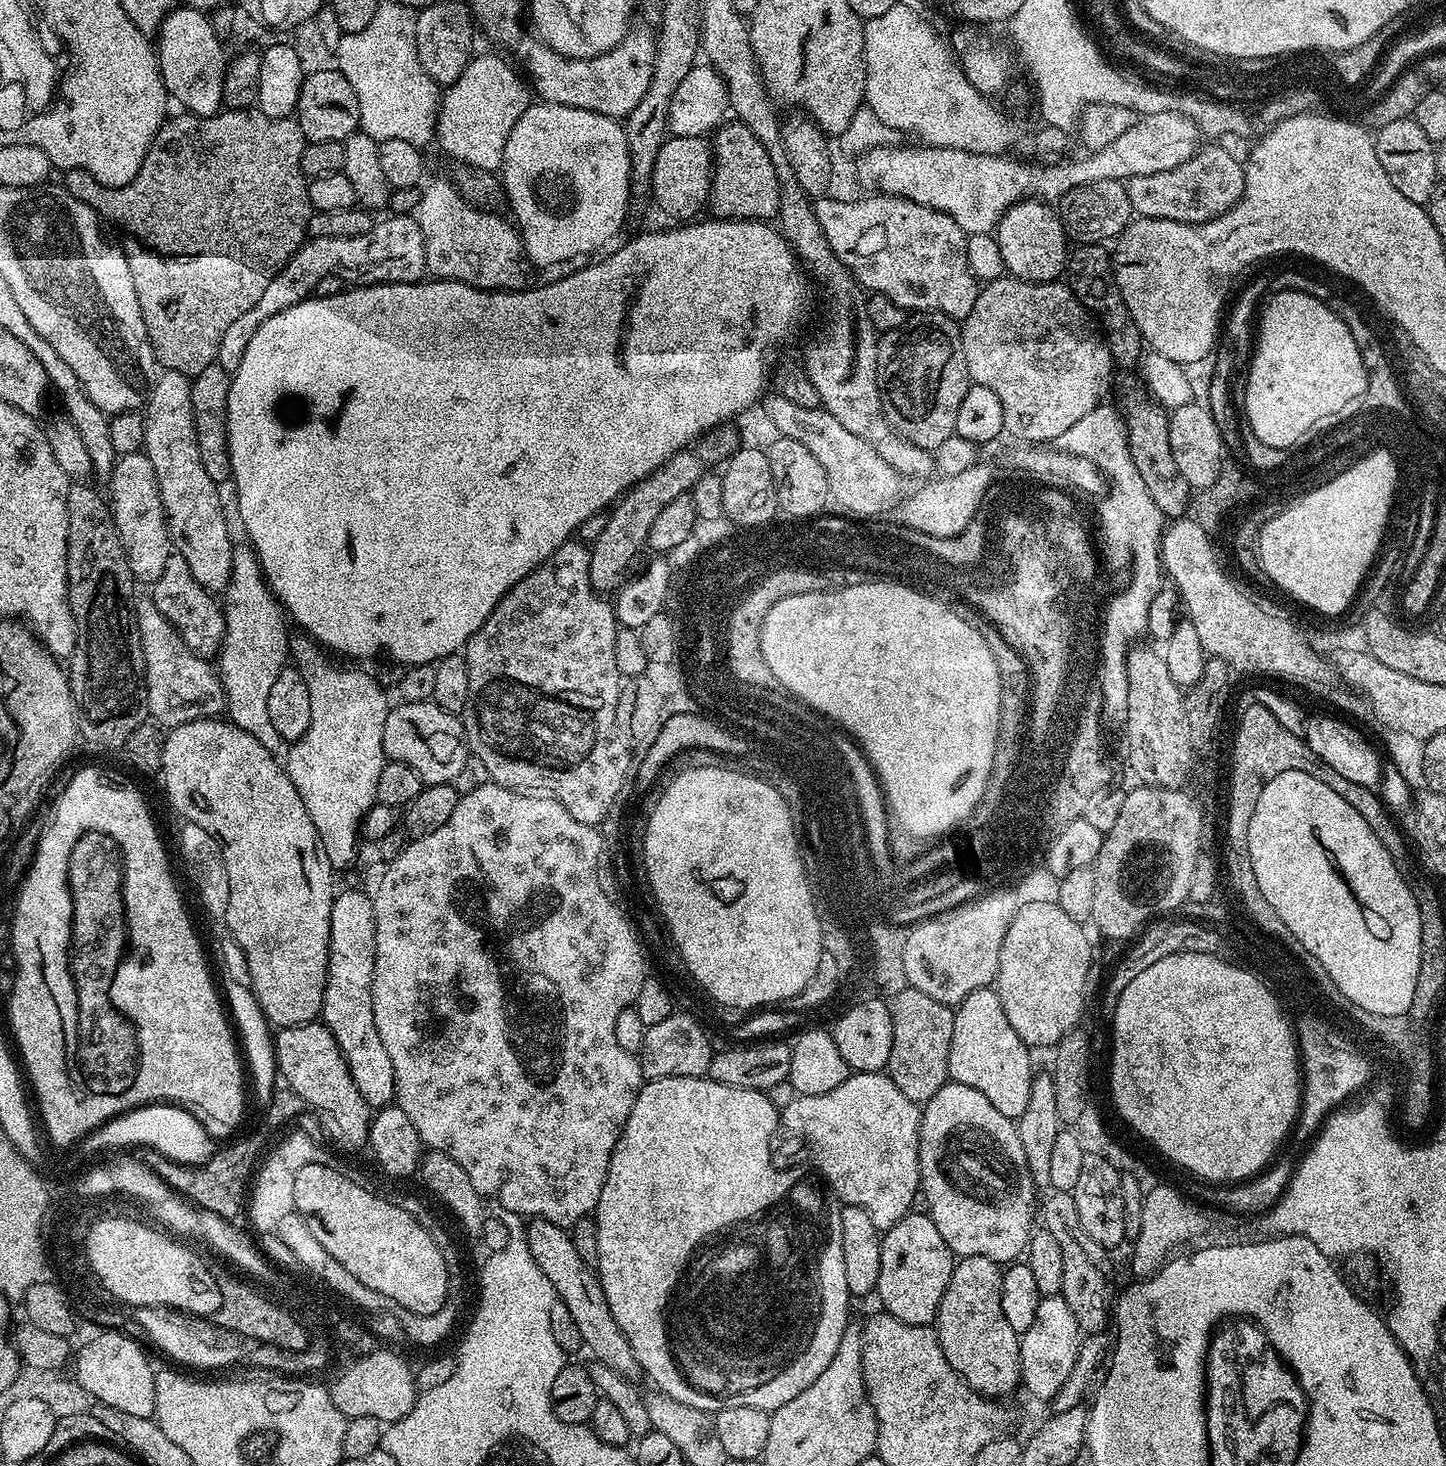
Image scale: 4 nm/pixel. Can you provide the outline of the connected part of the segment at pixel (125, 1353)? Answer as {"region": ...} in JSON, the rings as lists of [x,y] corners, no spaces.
{"region":[[[100,1330],[93,1340],[88,1340],[80,1348],[80,1353],[75,1353],[76,1373],[74,1379],[80,1384],[82,1390],[92,1395],[93,1401],[109,1404],[123,1413],[134,1414],[135,1417],[148,1418],[156,1415],[156,1372],[144,1353],[144,1348],[132,1336],[127,1336],[124,1330]]]}

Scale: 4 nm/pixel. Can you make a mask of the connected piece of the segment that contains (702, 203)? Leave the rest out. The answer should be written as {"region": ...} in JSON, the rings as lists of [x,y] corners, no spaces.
{"region":[[[669,135],[665,139],[654,162],[652,174],[652,191],[655,203],[660,203],[660,208],[669,216],[672,222],[688,222],[699,217],[700,211],[705,211],[708,195],[712,192],[712,170],[714,167],[714,157],[712,145],[704,136],[678,137]]]}

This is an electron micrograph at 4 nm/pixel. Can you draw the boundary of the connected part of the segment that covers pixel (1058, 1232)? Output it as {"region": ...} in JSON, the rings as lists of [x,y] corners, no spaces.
{"region":[[[1049,1191],[1044,1205],[1039,1205],[1038,1216],[1042,1226],[1054,1234],[1058,1246],[1062,1246],[1062,1286],[1060,1295],[1064,1297],[1066,1306],[1078,1318],[1081,1333],[1102,1332],[1109,1327],[1110,1317],[1114,1312],[1114,1292],[1112,1296],[1112,1268],[1108,1265],[1109,1249],[1098,1246],[1086,1230],[1082,1230],[1082,1222],[1078,1218],[1078,1210],[1074,1206],[1071,1192]]]}

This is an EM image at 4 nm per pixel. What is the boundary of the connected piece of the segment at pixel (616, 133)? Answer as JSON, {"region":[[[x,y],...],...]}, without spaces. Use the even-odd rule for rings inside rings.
{"region":[[[529,103],[522,118],[514,122],[514,130],[510,130],[503,162],[500,180],[506,204],[508,200],[512,207],[511,219],[524,241],[529,265],[548,268],[551,264],[588,256],[610,243],[619,234],[624,220],[629,219],[631,156],[625,125],[617,117],[582,110],[578,106]]]}

